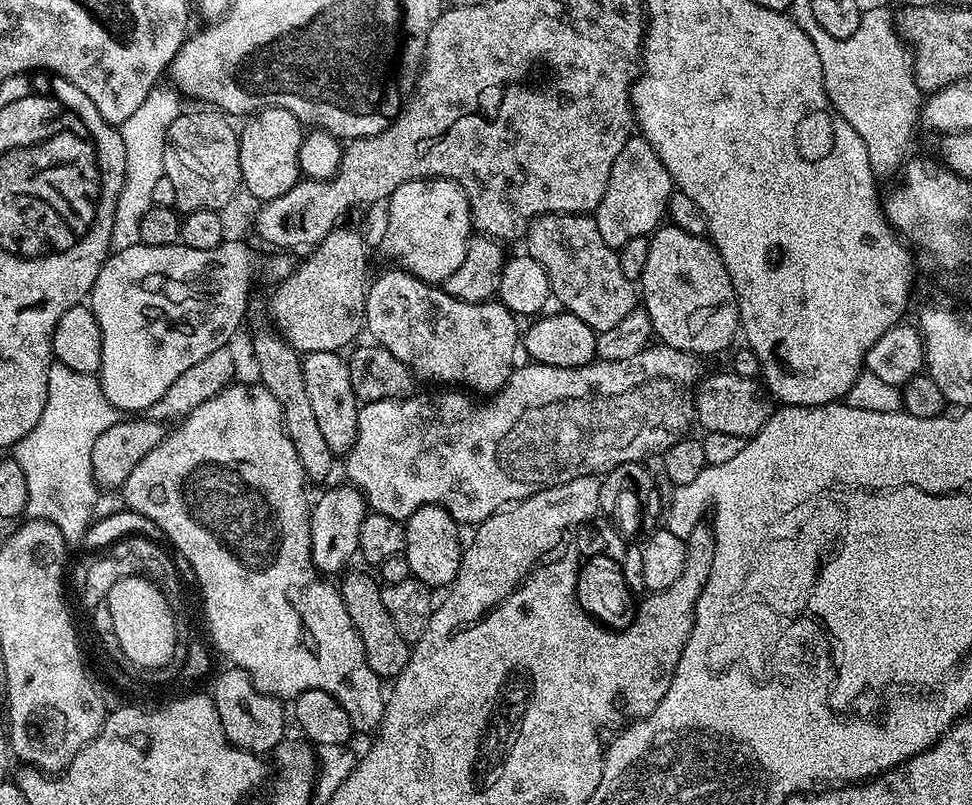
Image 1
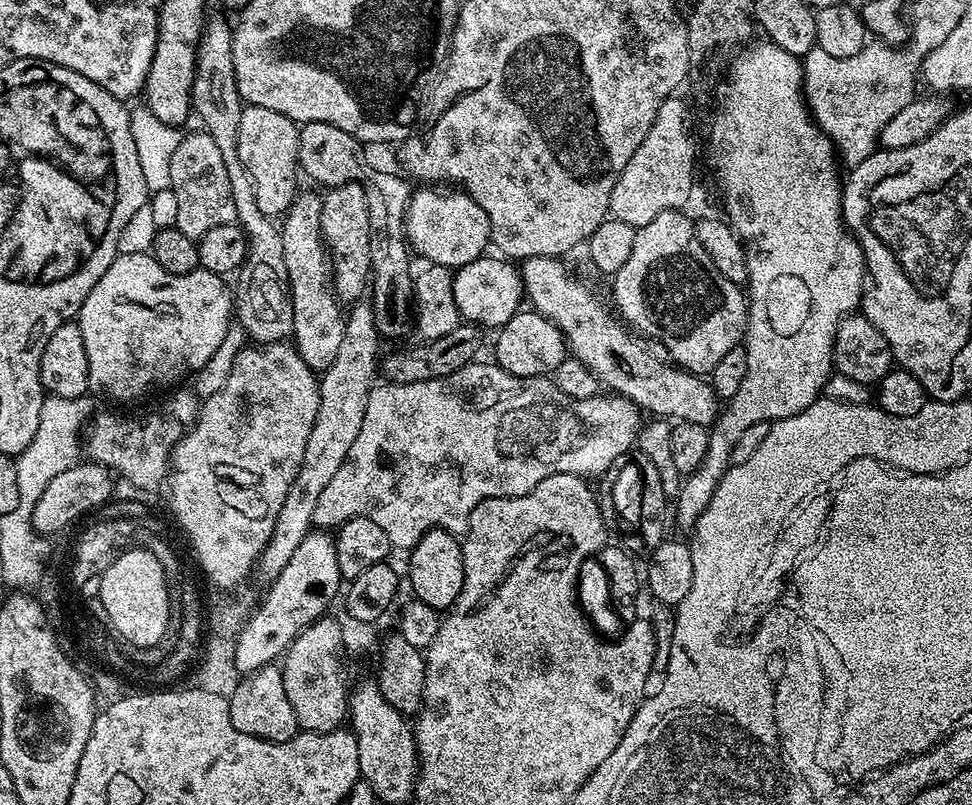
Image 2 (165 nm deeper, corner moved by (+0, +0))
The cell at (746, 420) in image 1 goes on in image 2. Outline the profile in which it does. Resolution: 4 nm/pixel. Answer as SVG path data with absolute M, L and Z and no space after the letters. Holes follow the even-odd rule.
M535 256L523 261L519 265L520 276L523 280L524 295L527 303L538 313L542 314L564 335L564 343L568 345L569 353L575 359L581 360L589 370L600 379L605 389L611 390L615 395L623 396L631 401L637 408L645 413L653 412L656 418L667 418L672 422L685 424L694 422L711 426L715 424L716 417L721 411L722 404L716 395L715 387L708 384L703 375L694 372L685 372L679 366L671 363L663 364L655 360L642 345L637 337L628 331L614 316L613 318L604 310L603 306L596 301L595 296L578 280L568 273L563 259L554 256Z

